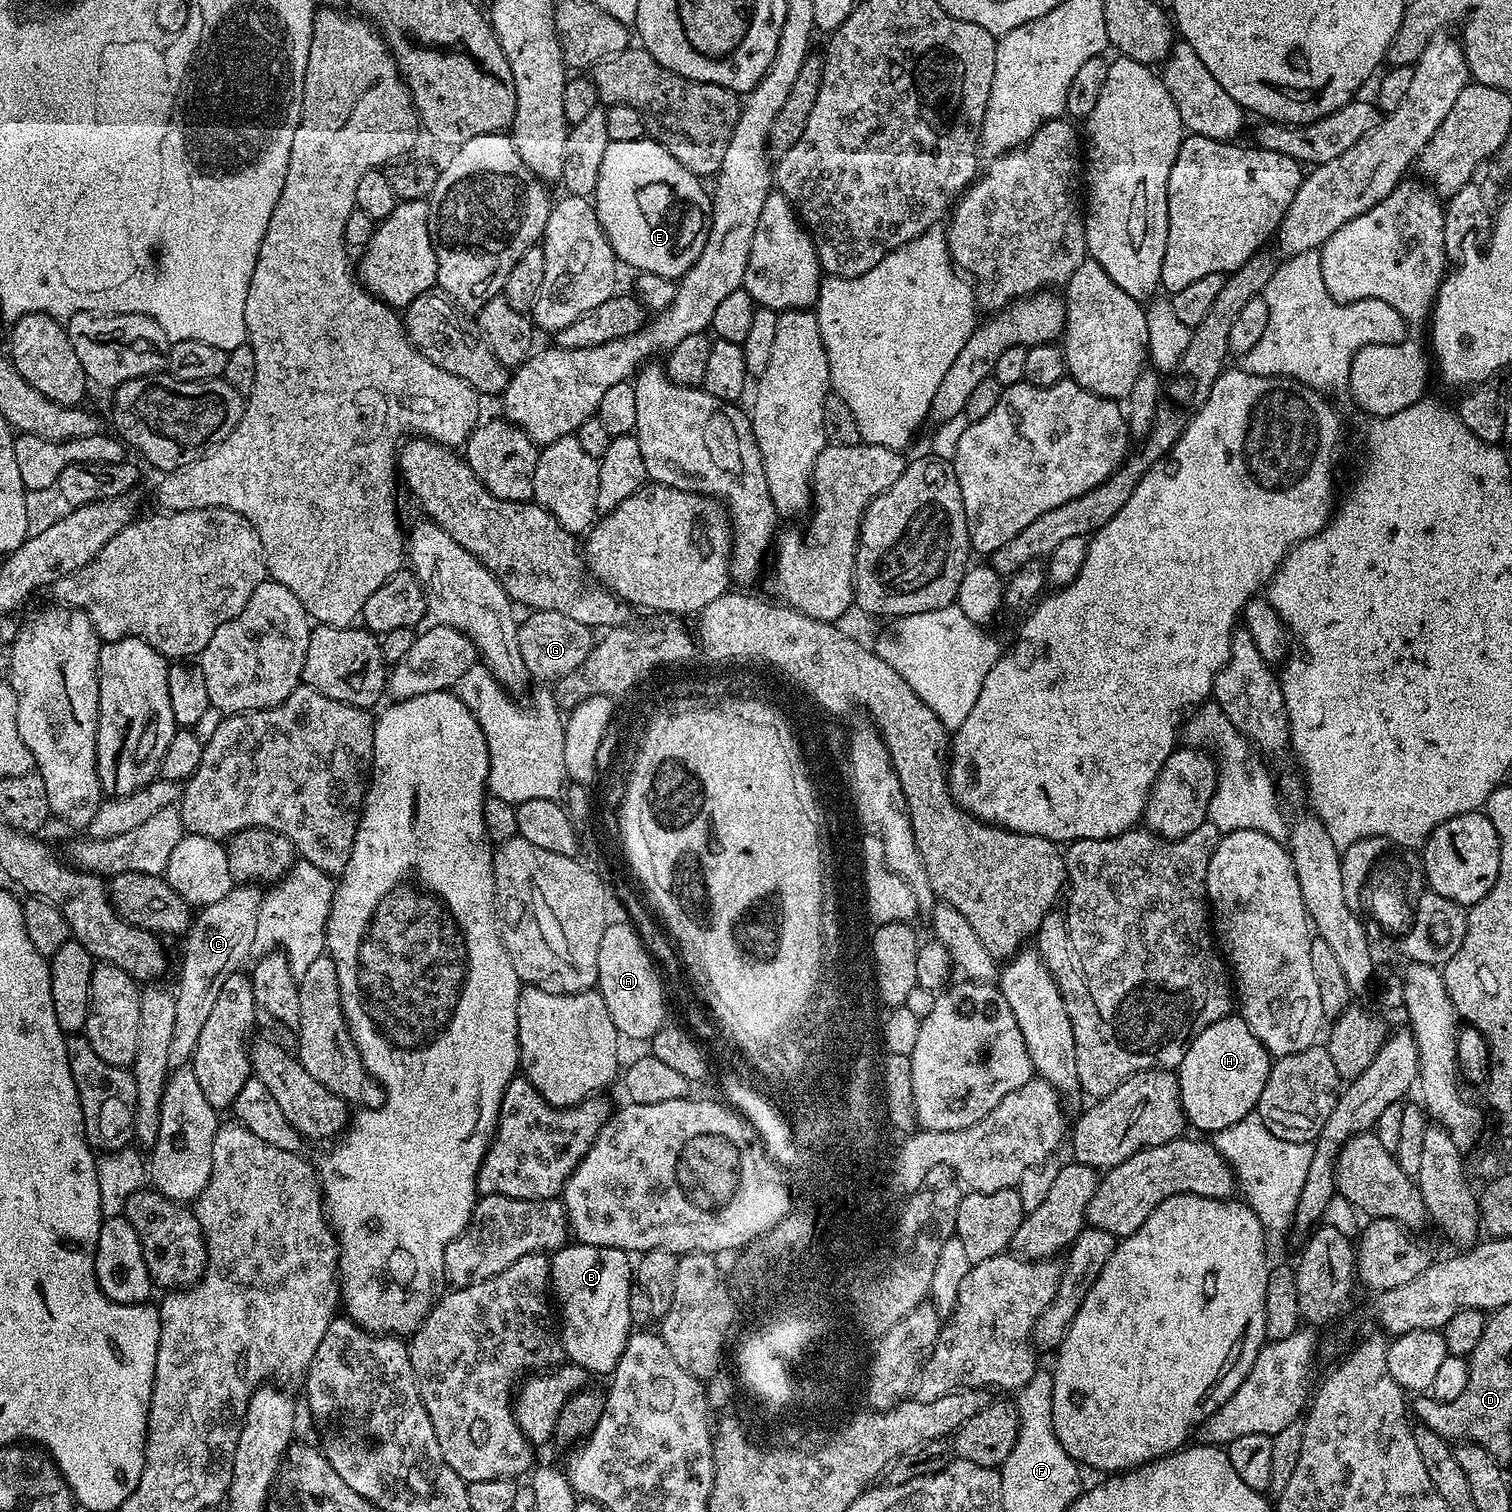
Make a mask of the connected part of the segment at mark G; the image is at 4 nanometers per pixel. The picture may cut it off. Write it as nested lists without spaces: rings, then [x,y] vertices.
[[[557,612],[527,613],[528,617],[518,624],[518,650],[522,650],[522,662],[526,662],[526,670],[533,681],[561,680],[573,670],[579,670],[582,662],[590,654],[594,643],[593,629],[587,628],[582,622],[574,622],[574,618],[566,618],[566,614]]]

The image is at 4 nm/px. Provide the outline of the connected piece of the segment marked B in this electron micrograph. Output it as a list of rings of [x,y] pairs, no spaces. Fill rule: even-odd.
[[[569,1242],[551,1253],[550,1263],[550,1288],[558,1305],[558,1320],[562,1325],[560,1341],[565,1357],[571,1363],[582,1366],[589,1374],[615,1373],[634,1328],[630,1318],[634,1264],[629,1253],[620,1248]]]

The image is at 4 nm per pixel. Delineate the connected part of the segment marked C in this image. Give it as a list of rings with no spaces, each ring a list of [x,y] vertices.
[[[233,886],[226,894],[226,898],[218,898],[210,906],[199,909],[195,913],[192,927],[183,937],[184,957],[180,960],[180,981],[174,987],[174,1035],[170,1041],[169,1069],[183,1068],[191,1061],[194,1054],[194,1046],[198,1046],[198,1037],[202,1034],[202,1025],[210,1014],[210,1009],[218,999],[222,986],[230,974],[241,971],[243,962],[247,956],[253,955],[254,934],[258,930],[258,910],[262,899],[261,889],[256,886]]]

